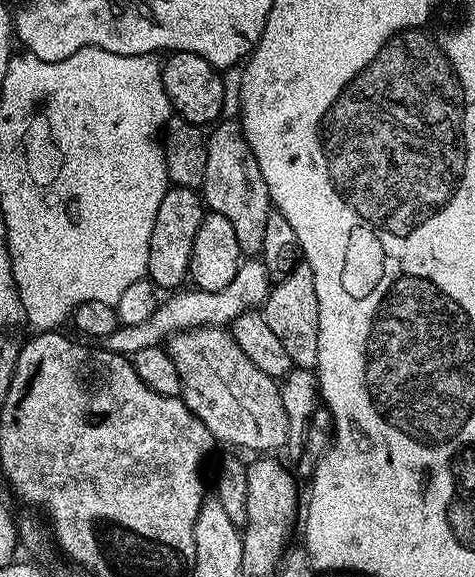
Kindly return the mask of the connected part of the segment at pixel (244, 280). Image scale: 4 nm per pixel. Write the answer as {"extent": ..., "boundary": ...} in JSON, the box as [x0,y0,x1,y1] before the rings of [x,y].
{"extent":[141,258,271,346],"boundary":[[[249,258],[242,261],[240,272],[227,284],[227,288],[219,292],[207,292],[196,288],[180,289],[164,297],[157,305],[152,316],[141,327],[143,346],[158,345],[170,334],[183,330],[194,330],[196,327],[230,325],[241,314],[258,309],[264,305],[271,289],[271,275],[264,261],[259,258]]]}

